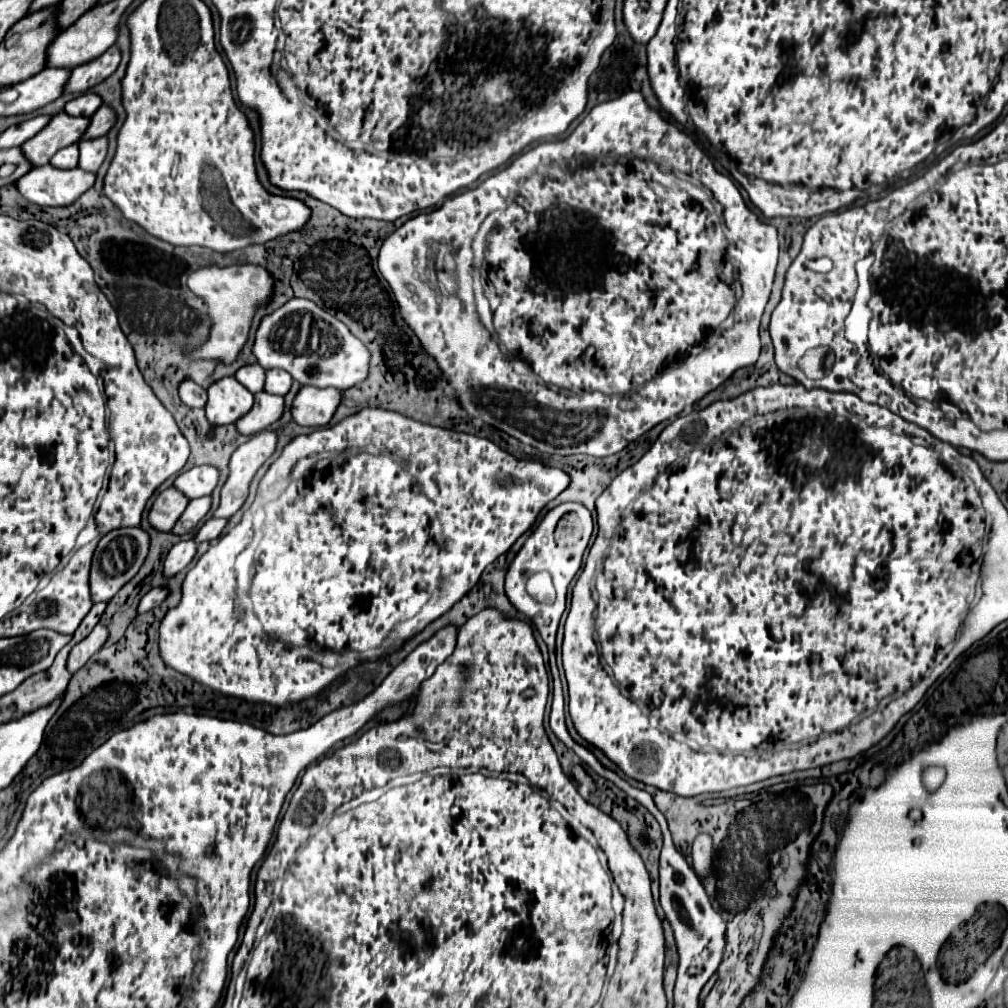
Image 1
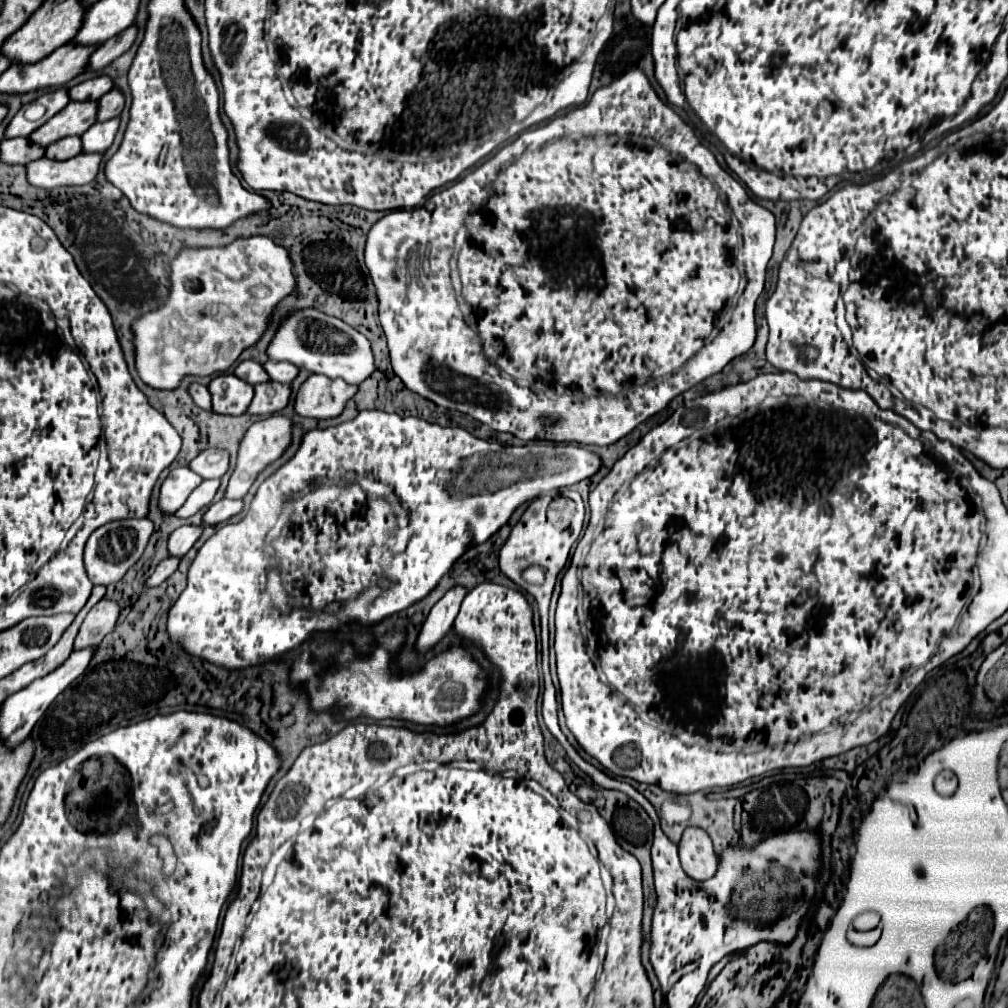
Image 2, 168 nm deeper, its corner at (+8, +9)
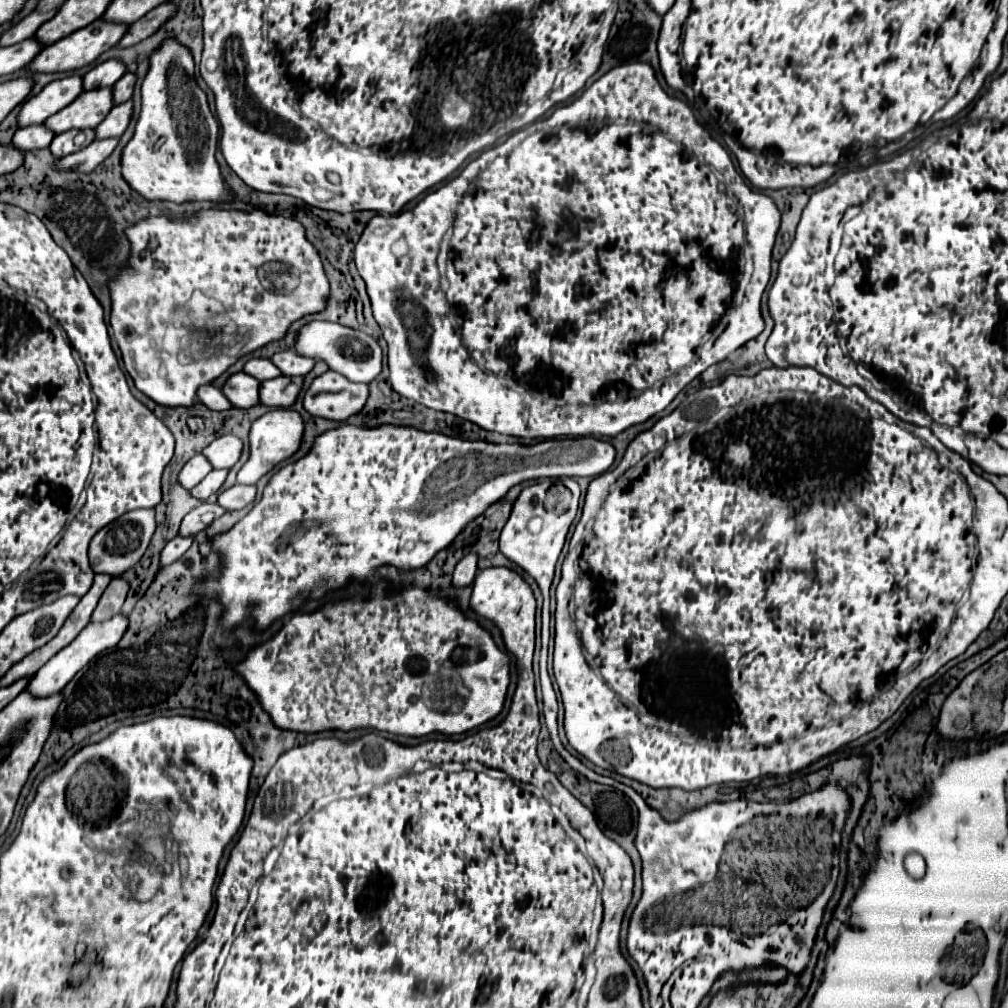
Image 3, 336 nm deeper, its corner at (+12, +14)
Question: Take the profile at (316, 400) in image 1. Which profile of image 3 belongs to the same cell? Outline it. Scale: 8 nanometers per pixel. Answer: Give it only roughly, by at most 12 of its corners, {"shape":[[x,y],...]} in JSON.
{"shape":[[327,371],[303,405],[313,417],[347,421],[361,413],[367,385]]}

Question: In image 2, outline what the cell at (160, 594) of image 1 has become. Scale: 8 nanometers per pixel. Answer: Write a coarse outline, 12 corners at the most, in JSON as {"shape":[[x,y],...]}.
{"shape":[[173,556],[155,568],[147,578],[147,588],[155,588],[177,570]]}

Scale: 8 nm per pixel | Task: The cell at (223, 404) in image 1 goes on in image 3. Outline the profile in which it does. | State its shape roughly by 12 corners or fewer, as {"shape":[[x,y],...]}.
{"shape":[[235,373],[223,387],[233,407],[259,403],[259,381]]}

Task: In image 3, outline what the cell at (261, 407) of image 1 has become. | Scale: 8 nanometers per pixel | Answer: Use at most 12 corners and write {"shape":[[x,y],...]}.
{"shape":[[303,377],[261,383],[259,399],[269,407],[291,407]]}

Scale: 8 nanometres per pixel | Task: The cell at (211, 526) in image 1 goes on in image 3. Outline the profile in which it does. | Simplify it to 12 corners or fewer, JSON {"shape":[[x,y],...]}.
{"shape":[[233,485],[219,493],[217,503],[227,511],[251,505],[255,485]]}

